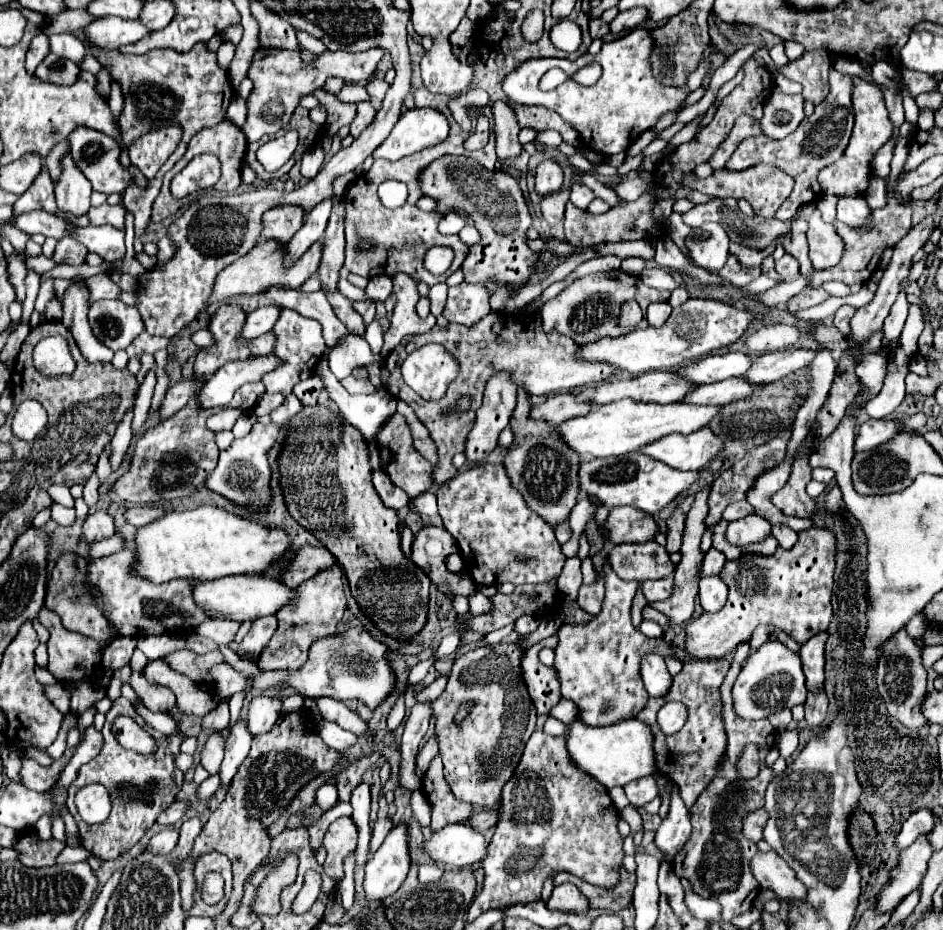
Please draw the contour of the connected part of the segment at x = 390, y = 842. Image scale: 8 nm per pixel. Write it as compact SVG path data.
M398 824L366 864L366 878L362 884L366 902L372 904L392 896L402 886L408 868L408 832L404 824Z

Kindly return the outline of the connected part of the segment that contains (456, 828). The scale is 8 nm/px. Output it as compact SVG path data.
M448 824L442 830L432 832L432 836L422 844L430 860L454 868L480 862L482 856L486 856L486 846L488 844L480 832L462 824Z

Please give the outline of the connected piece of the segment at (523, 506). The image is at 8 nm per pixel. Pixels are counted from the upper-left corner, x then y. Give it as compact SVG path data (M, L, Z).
M478 464L478 466L474 466L474 468L466 470L466 472L460 472L460 474L456 474L452 480L440 484L436 496L438 496L438 514L442 516L444 528L456 538L458 548L460 548L460 554L462 554L464 564L466 564L466 570L470 572L470 576L474 578L474 582L476 582L478 586L500 586L500 584L504 584L504 582L512 582L514 586L518 586L518 584L550 584L550 582L558 580L566 556L562 554L562 548L560 548L560 544L558 544L558 540L556 540L556 536L554 536L554 530L552 530L534 510L528 508L528 504L526 504L526 500L522 498L522 494L512 486L512 482L510 482L510 478L508 478L508 474L506 474L506 470L504 470L502 464Z

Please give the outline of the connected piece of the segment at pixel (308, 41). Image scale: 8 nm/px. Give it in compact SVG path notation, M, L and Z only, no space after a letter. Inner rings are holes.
M297 31L297 38L300 44L309 51L314 52L317 55L322 54L322 52L326 51L326 46L324 46L321 40L308 34L304 31Z

